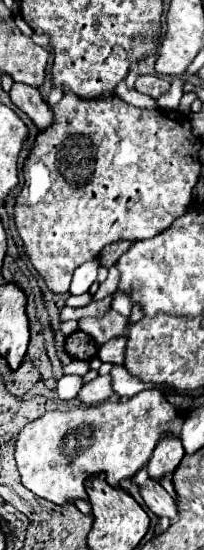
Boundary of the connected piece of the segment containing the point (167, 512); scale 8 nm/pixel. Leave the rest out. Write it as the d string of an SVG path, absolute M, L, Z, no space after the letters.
M147 479L147 483L141 487L141 497L143 497L143 501L147 503L147 507L149 507L157 517L177 519L175 499L161 487L159 481Z

